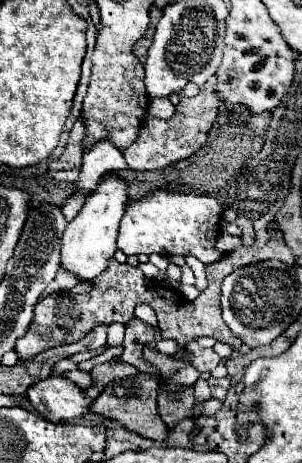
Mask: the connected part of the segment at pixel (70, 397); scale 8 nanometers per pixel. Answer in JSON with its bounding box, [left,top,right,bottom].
[25,376,91,422]

